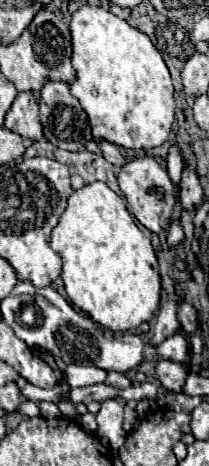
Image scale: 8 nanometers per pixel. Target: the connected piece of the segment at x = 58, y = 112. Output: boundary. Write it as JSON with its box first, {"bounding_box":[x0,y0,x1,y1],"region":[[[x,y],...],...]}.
{"bounding_box":[41,81,91,151],"region":[[[49,81],[41,89],[41,125],[45,137],[59,149],[81,151],[91,141],[87,115],[81,103],[69,93],[69,85]]]}

